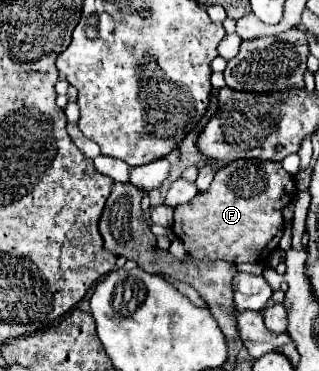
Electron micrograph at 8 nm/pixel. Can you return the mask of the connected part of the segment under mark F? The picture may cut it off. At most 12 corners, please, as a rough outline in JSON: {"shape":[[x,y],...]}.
{"shape":[[236,159],[174,209],[184,263],[278,249],[296,183]]}

